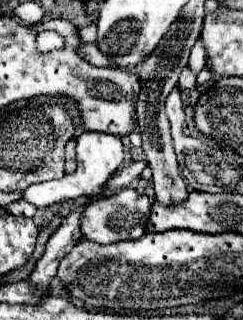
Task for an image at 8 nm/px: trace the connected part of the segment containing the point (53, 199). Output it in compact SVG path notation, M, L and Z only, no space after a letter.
M83 133L77 137L77 169L71 175L61 177L59 183L39 183L39 185L31 185L25 189L25 201L33 203L35 207L47 207L53 203L61 203L61 201L69 201L69 199L79 199L79 197L95 197L99 195L105 187L107 181L115 175L115 171L121 167L123 163L123 143L117 135L107 135L107 133Z

